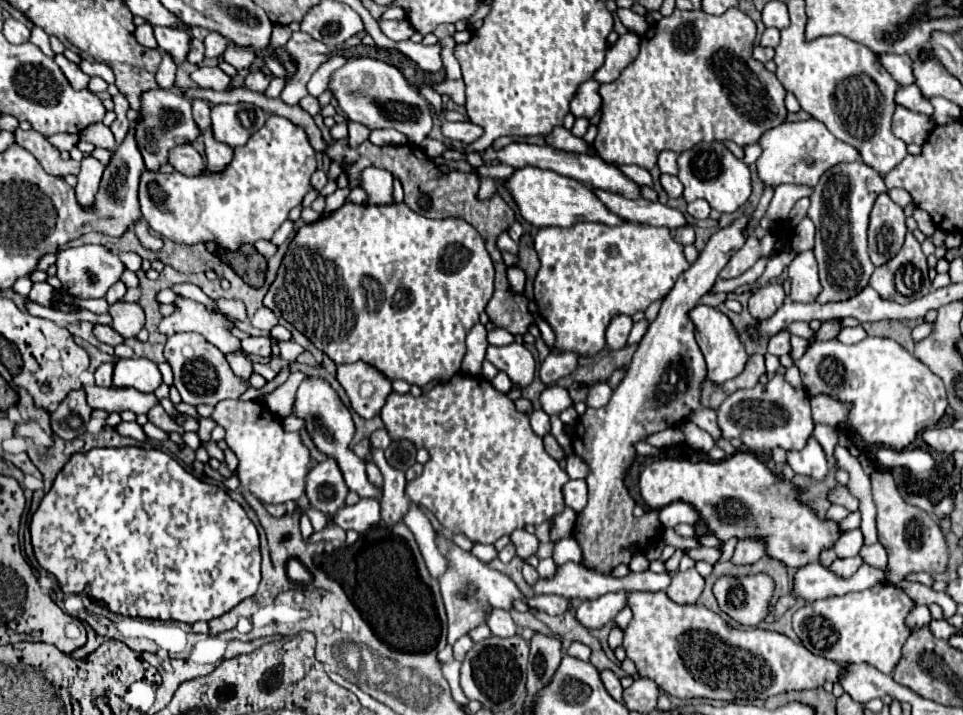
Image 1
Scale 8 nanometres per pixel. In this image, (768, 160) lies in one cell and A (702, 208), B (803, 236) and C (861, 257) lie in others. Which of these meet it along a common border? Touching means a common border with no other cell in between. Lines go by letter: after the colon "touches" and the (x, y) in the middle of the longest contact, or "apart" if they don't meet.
A: apart
B: apart
C: touches (835, 165)

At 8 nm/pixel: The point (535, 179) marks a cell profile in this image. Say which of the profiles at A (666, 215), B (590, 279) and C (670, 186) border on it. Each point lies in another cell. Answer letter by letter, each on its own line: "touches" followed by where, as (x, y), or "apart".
A: touches (607, 206)
B: touches (582, 221)
C: apart

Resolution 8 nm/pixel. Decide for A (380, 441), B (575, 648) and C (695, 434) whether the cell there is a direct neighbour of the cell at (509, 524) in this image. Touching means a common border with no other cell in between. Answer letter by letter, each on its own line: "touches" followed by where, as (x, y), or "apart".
A: touches (388, 433)
B: apart
C: apart

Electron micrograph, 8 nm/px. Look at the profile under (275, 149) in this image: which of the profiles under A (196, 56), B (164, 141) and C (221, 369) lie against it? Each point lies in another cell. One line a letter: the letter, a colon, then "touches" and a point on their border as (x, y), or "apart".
A: apart
B: touches (151, 170)
C: apart

